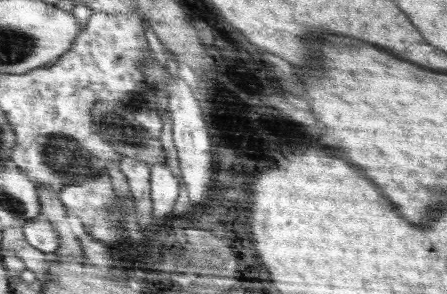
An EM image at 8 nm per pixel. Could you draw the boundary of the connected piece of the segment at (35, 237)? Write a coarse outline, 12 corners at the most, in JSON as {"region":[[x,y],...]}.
{"region":[[41,214],[25,221],[22,232],[30,246],[45,254],[62,240]]}

